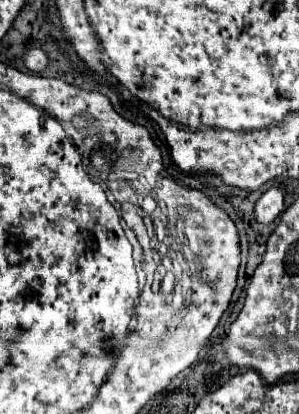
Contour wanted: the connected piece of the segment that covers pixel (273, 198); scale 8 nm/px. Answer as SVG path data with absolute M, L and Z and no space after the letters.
M271 187L255 205L255 217L261 223L271 223L283 211L283 189Z

